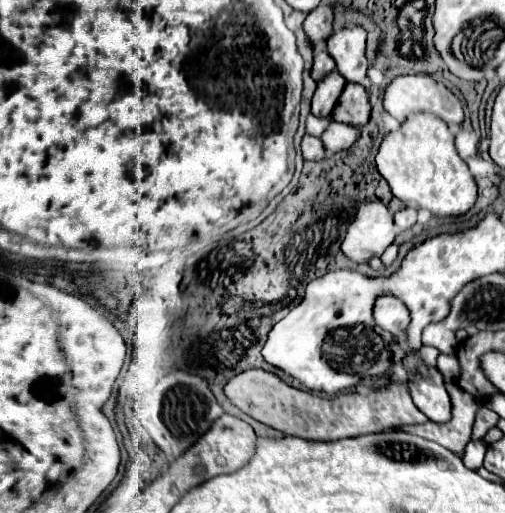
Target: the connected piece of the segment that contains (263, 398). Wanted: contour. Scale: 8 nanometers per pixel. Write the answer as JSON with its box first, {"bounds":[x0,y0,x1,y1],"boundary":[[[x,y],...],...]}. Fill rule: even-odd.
{"bounds":[224,369,428,441],"boundary":[[[246,369],[226,381],[224,395],[230,399],[232,405],[236,405],[242,413],[254,417],[256,421],[274,427],[284,435],[308,441],[338,441],[344,437],[368,435],[398,425],[428,421],[428,417],[412,403],[406,385],[386,385],[380,389],[372,389],[366,395],[346,393],[334,399],[324,399],[286,385],[286,381],[270,371]]]}

